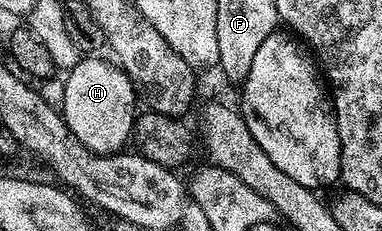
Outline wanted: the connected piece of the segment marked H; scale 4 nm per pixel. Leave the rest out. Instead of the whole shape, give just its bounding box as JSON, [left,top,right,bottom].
[61,57,137,155]

